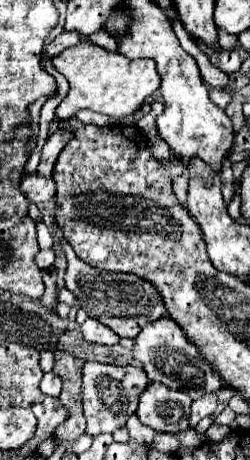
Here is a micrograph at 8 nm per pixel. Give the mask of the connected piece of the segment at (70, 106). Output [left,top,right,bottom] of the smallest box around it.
[53,40,161,120]

